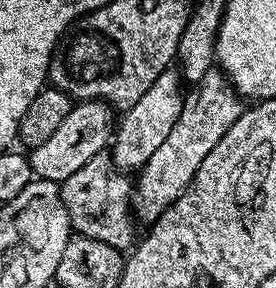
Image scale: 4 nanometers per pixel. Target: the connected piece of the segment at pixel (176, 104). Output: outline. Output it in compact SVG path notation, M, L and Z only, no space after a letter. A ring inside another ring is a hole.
M175 69L164 70L150 88L146 88L142 100L138 100L132 107L123 111L121 120L114 130L114 141L110 146L112 159L116 161L117 166L125 172L139 171L154 156L154 152L170 136L170 128L178 120L178 116L184 107L185 95L180 94L182 79Z

